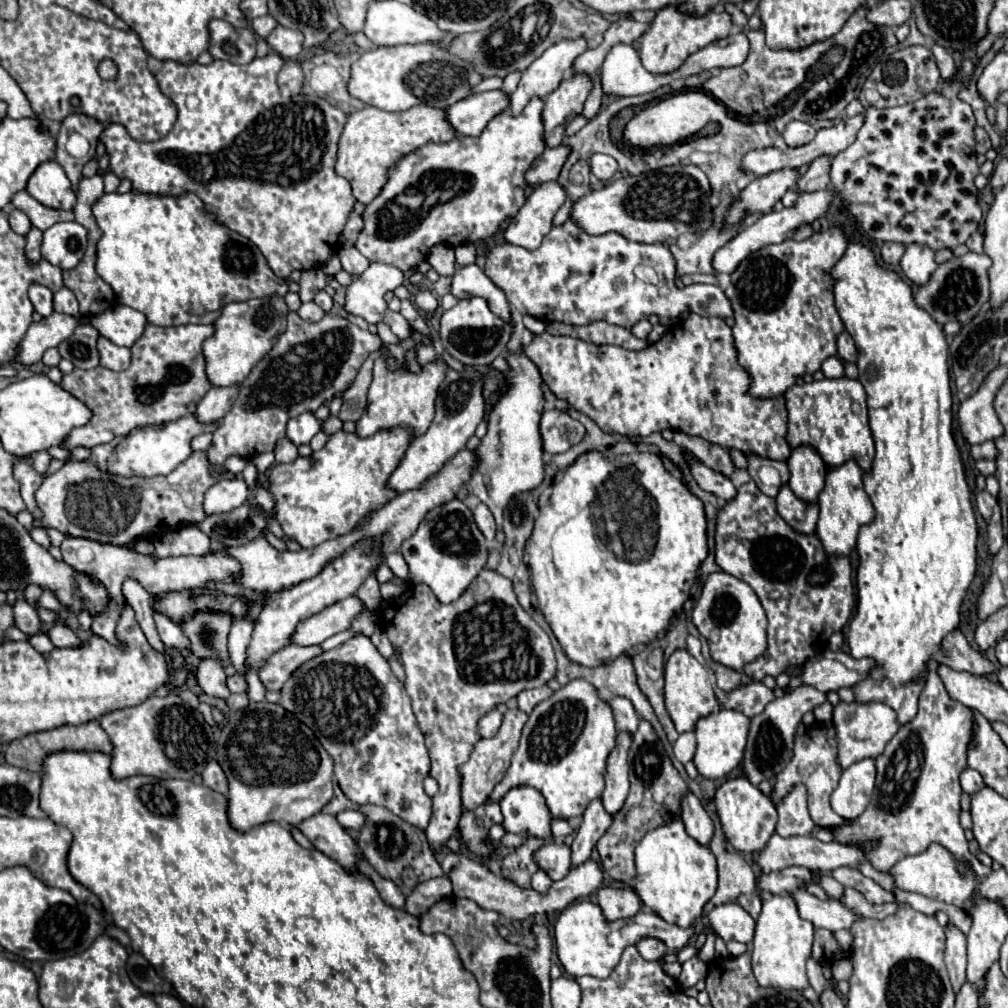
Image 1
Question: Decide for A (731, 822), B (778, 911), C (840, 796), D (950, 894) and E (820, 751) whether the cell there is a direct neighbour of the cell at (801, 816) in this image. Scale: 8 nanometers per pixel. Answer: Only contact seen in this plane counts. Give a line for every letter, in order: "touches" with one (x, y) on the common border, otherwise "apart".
A: touches (777, 818)
B: apart
C: apart
D: apart
E: touches (806, 800)

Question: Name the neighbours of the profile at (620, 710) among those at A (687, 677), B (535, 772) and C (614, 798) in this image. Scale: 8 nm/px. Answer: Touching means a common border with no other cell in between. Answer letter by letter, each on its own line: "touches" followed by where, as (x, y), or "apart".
A: apart
B: touches (612, 716)
C: touches (625, 731)

